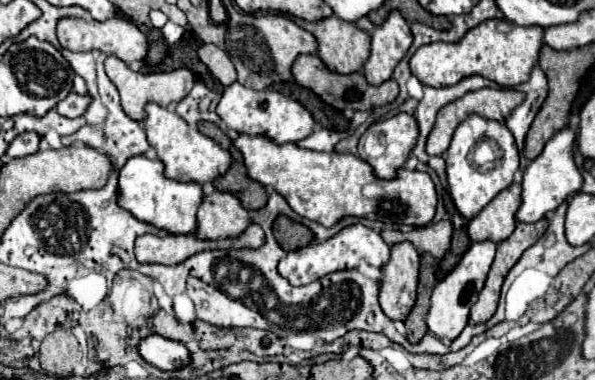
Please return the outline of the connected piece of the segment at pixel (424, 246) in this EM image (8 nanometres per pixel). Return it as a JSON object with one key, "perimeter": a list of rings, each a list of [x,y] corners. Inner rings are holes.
{"perimeter":[[[438,221],[430,223],[424,227],[416,227],[408,233],[402,231],[382,231],[382,239],[388,245],[400,243],[400,241],[410,241],[418,251],[430,253],[436,259],[442,259],[444,253],[450,247],[450,237],[452,237],[452,223],[450,221]]]}

